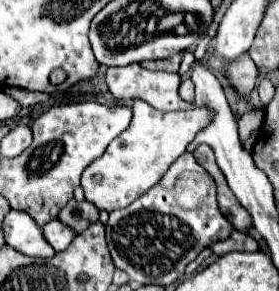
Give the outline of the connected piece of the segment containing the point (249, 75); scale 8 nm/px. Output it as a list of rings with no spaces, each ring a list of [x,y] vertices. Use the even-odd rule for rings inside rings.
[[[245,53],[245,55],[241,55],[241,59],[235,59],[233,63],[229,63],[227,75],[229,75],[231,87],[241,97],[247,97],[255,89],[255,83],[257,83],[257,77],[259,77],[259,69],[251,61],[251,57]]]

